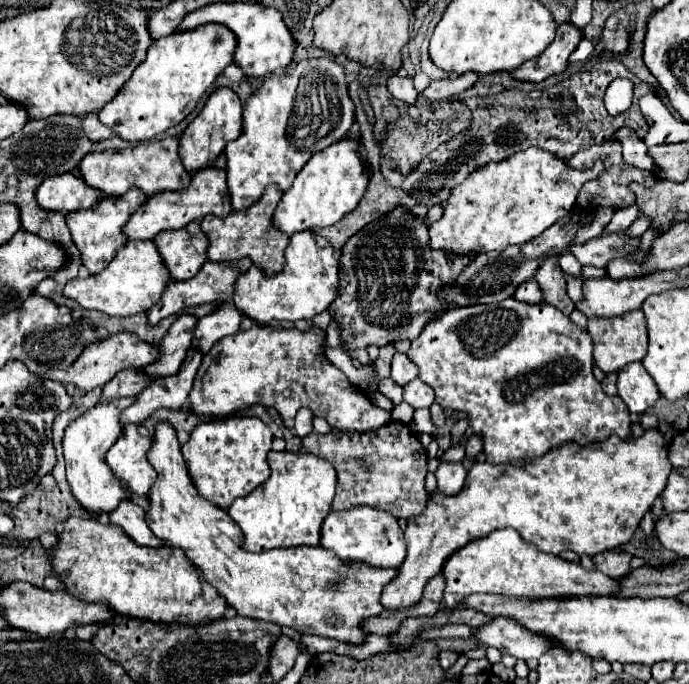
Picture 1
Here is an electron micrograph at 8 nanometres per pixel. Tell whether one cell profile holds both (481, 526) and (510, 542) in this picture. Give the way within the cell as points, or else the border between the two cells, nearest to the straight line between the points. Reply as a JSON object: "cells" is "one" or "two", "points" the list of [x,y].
{"cells":"two","points":[[463,547],[471,540],[487,537],[487,534],[490,534],[493,530],[511,527],[517,530],[523,540],[534,544],[537,550]]}

